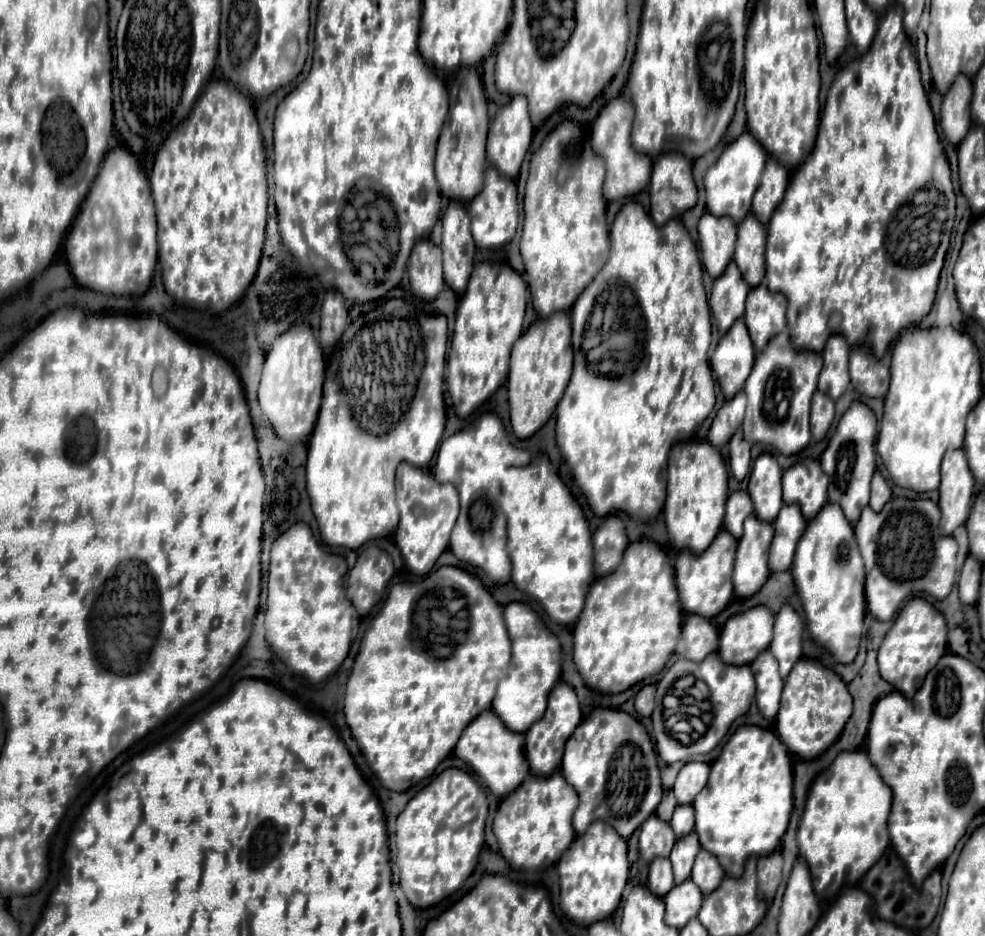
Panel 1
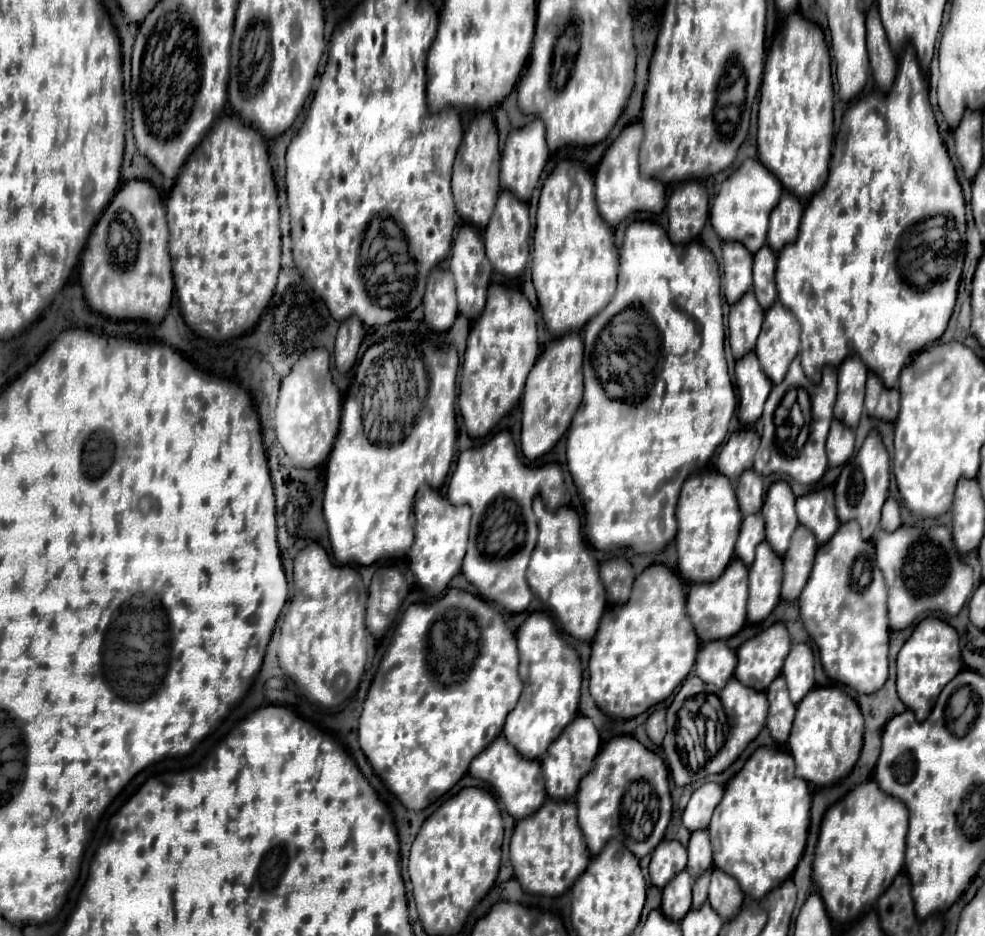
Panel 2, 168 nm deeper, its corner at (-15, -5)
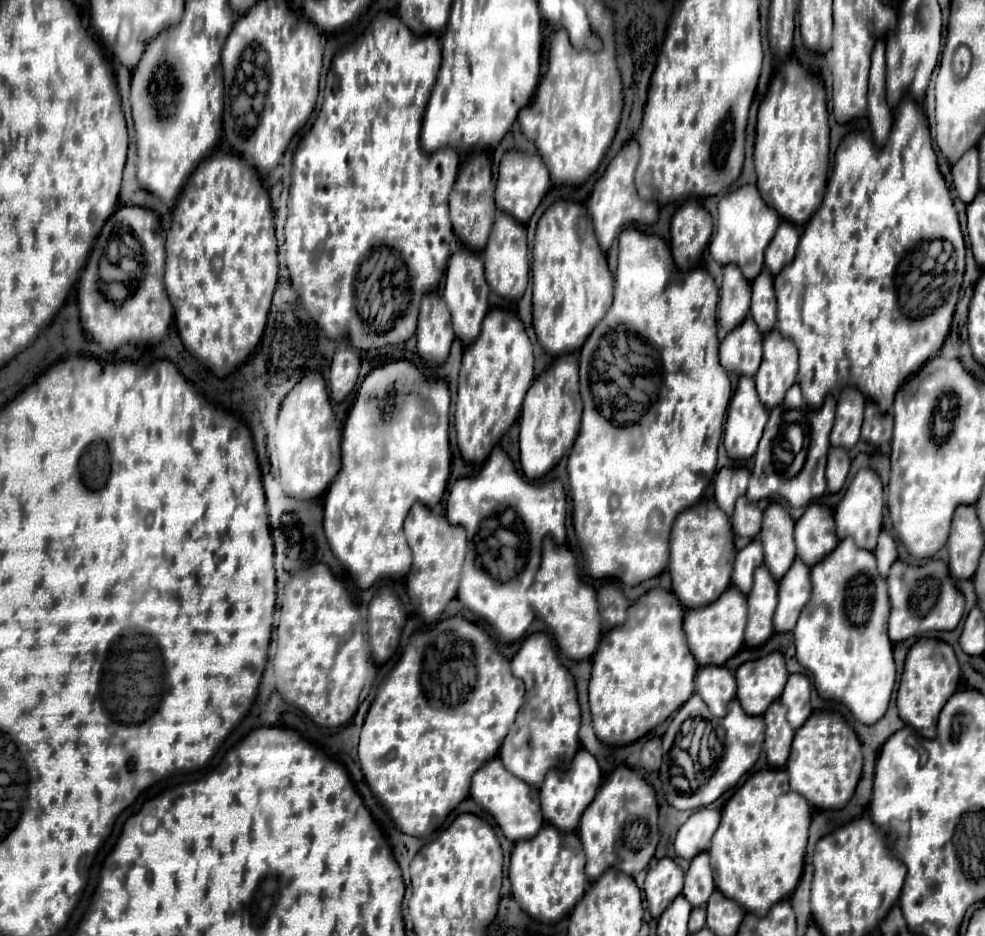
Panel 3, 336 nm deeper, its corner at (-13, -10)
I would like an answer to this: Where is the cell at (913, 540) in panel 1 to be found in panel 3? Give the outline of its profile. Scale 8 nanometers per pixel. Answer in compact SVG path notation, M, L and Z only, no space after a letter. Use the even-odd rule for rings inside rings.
M895 561L889 571L887 585L891 599L889 637L893 643L899 643L923 631L953 631L959 625L965 599L953 587L947 565L943 565L941 561L929 561L923 567L911 567Z

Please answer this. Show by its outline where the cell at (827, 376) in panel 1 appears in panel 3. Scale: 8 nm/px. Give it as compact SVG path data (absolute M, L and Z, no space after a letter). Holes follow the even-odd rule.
M845 389L839 395L835 425L831 431L831 447L843 447L849 451L859 441L863 407L865 407L865 397L857 389Z

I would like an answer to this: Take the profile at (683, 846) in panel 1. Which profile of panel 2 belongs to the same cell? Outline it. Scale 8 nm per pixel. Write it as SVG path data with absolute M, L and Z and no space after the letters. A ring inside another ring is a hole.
M705 870L699 878L695 878L693 882L693 906L699 908L705 900L707 900L707 888L709 888L709 876L711 870Z

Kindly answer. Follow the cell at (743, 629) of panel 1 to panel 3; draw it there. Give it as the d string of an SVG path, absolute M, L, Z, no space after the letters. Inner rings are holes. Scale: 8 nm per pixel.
M771 653L763 659L749 661L735 671L737 701L747 715L763 715L769 703L777 701L787 683L785 657Z

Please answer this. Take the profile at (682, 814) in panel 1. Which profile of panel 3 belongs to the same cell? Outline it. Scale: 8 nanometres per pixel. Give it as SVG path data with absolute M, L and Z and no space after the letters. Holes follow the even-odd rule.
M699 853L685 875L685 889L683 895L691 903L691 907L701 907L709 901L709 895L715 891L713 883L713 869L709 865L709 855Z

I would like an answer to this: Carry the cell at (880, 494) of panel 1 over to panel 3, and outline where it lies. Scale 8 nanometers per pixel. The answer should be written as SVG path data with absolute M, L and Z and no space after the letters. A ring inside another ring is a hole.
M881 531L879 543L877 543L873 553L877 557L877 567L881 571L881 577L885 579L889 575L889 567L897 561L897 547L895 547L893 537L887 531Z

